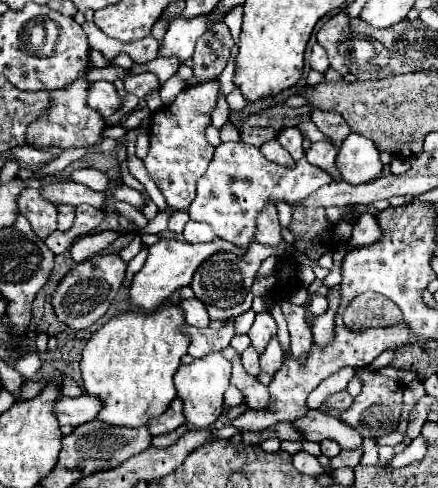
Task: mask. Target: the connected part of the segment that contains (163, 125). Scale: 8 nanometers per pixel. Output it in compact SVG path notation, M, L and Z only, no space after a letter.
M218 82L186 86L174 98L174 102L156 110L150 118L150 150L144 158L144 166L148 168L150 176L154 178L156 186L160 188L172 210L188 210L196 196L196 182L206 172L212 160L214 146L208 144L204 130L206 124L210 124L210 114L216 106L218 94Z

